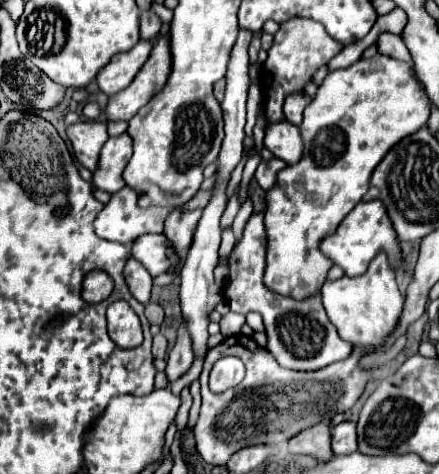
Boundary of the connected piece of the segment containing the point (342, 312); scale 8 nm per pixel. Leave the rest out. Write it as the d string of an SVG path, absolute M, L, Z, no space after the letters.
M380 251L370 261L370 267L364 275L358 275L358 277L344 275L336 281L326 281L322 287L322 303L332 325L338 329L342 339L354 345L374 347L374 345L380 345L386 339L386 335L394 331L398 317L402 313L404 297L396 285L394 269L388 261L388 255Z

